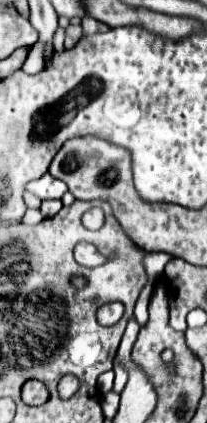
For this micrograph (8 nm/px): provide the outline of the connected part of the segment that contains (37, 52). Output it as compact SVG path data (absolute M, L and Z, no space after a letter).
M39 41L31 47L31 53L29 53L27 61L23 63L23 71L39 73L43 69L43 49L45 49L45 45L39 43Z

